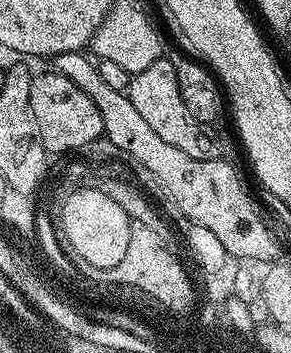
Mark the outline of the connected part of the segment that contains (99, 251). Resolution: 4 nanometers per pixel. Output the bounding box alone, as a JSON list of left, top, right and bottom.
[59,188,131,269]

